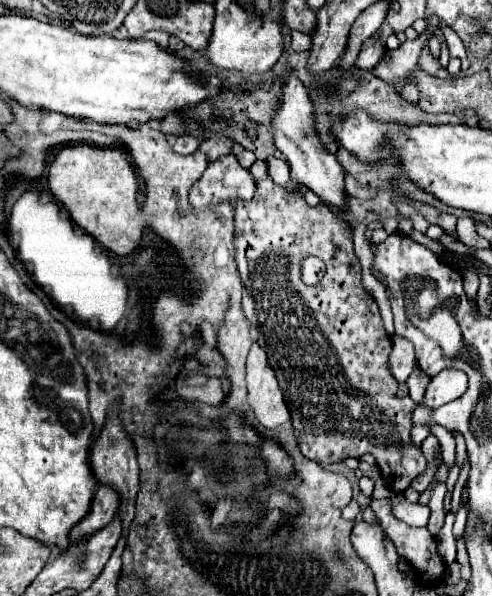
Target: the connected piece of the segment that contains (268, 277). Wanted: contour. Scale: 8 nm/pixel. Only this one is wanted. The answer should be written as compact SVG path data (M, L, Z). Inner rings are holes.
M262 178L262 180L256 182L256 194L254 194L252 202L242 202L242 200L236 202L236 224L234 226L236 226L236 236L234 236L236 264L238 264L242 286L244 286L242 310L244 310L244 316L248 318L248 322L256 328L256 342L268 354L268 362L270 362L270 366L276 372L276 378L280 382L280 388L284 392L286 404L288 404L290 414L292 414L294 430L298 432L298 444L300 444L302 454L306 458L314 460L314 462L320 462L320 464L336 464L336 462L342 462L346 458L360 458L362 454L372 454L376 458L376 464L382 470L386 486L392 488L398 494L404 494L404 490L410 488L414 478L418 478L426 470L426 460L424 460L422 450L410 440L410 430L412 430L410 416L416 410L416 402L412 398L398 400L394 396L396 388L398 388L398 382L392 376L390 366L388 366L388 356L390 356L390 350L392 350L392 340L390 340L390 336L384 330L384 324L382 324L382 318L380 318L380 312L378 312L378 304L374 302L374 298L360 284L360 262L358 262L358 256L354 252L354 228L348 222L344 222L338 214L334 214L328 206L318 204L316 208L310 208L304 202L304 198L290 196L284 188L274 184L270 178ZM304 256L318 256L326 264L326 274L324 274L322 282L318 286L314 286L314 288L308 288L308 286L304 286L300 282L300 268L298 268L298 264L300 264L300 260Z

